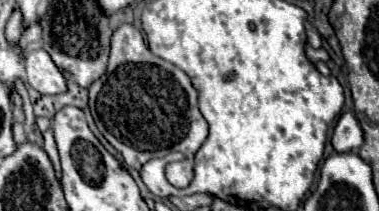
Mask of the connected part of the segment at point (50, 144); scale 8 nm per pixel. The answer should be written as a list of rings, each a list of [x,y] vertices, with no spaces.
[[[47,130],[46,132],[42,133],[44,139],[44,150],[46,151],[49,159],[51,160],[56,177],[59,182],[61,182],[62,172],[61,172],[61,165],[60,165],[60,158],[56,146],[56,142],[54,139],[54,135],[52,130]]]

